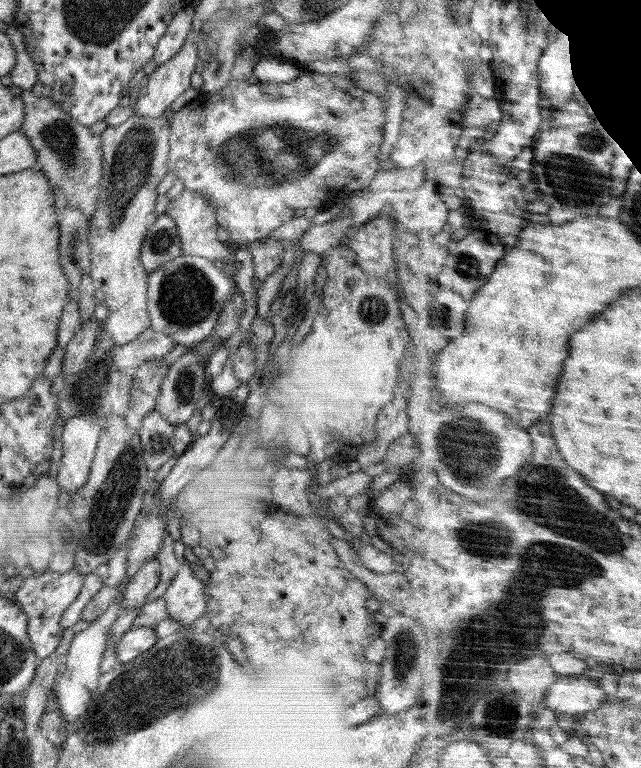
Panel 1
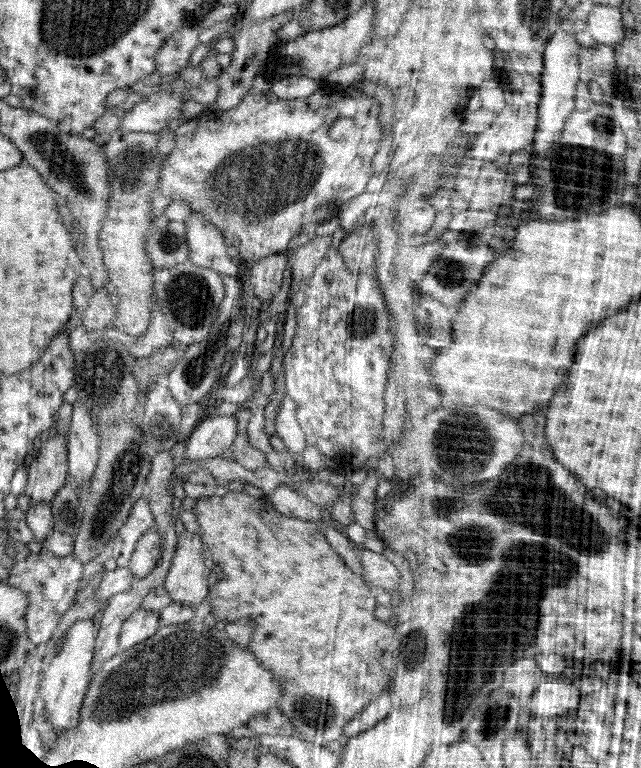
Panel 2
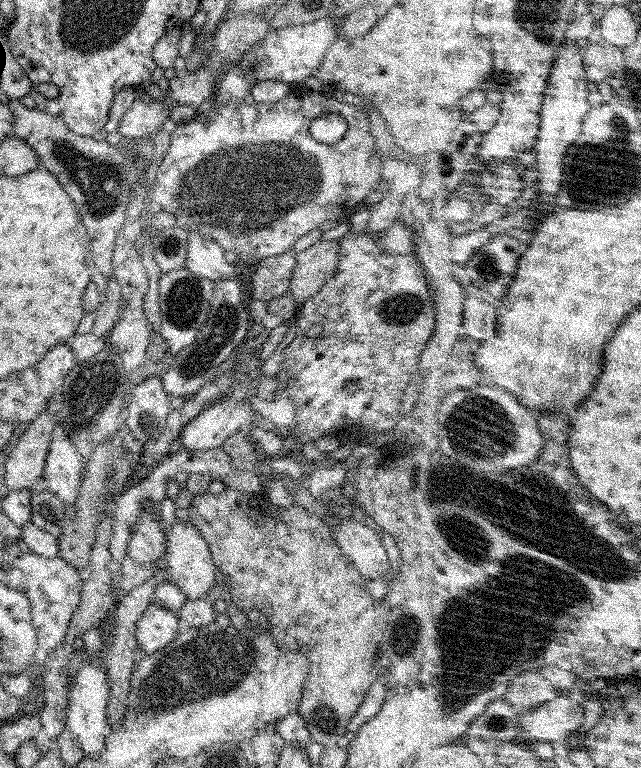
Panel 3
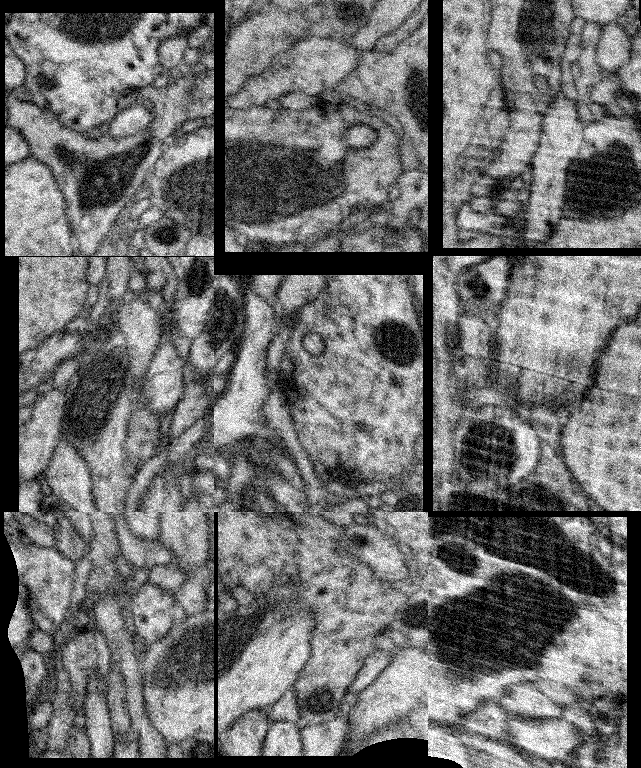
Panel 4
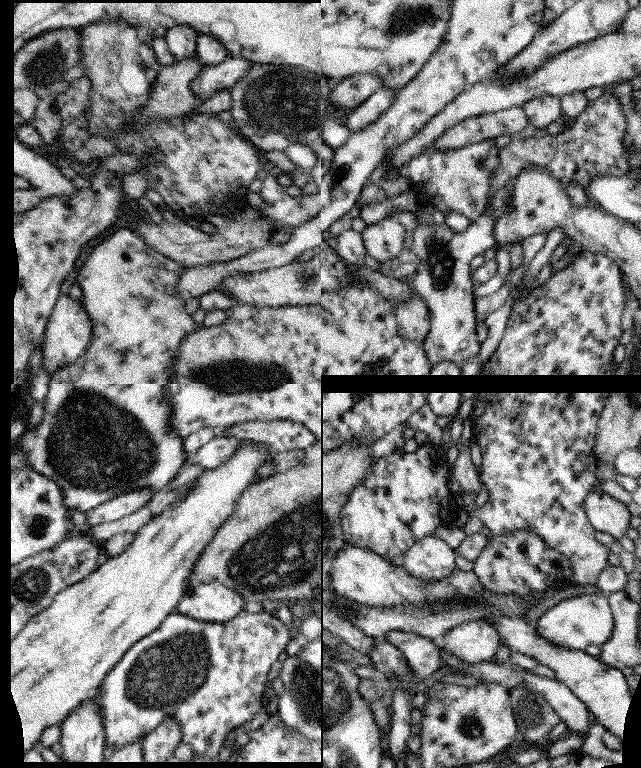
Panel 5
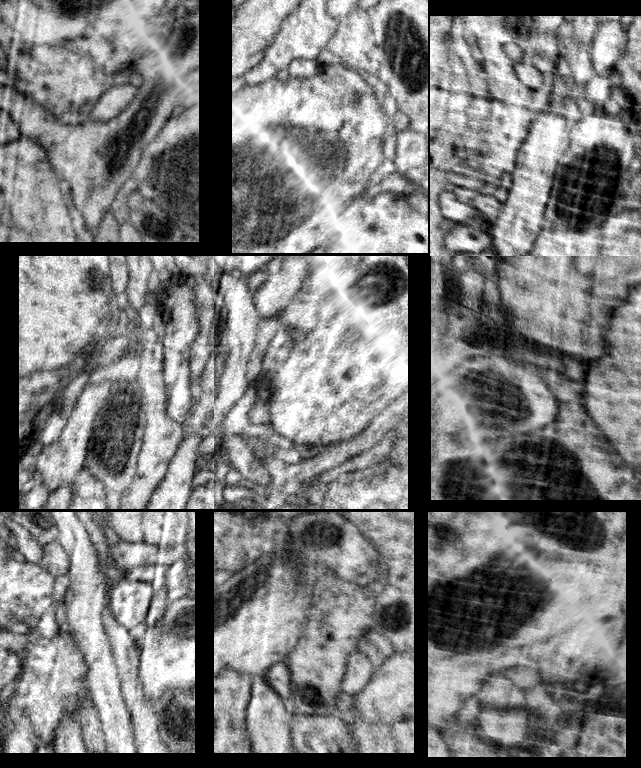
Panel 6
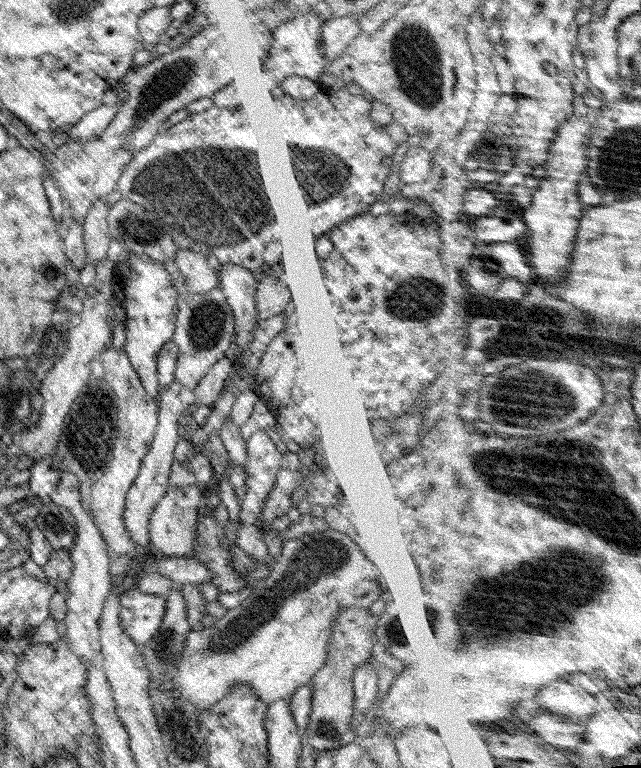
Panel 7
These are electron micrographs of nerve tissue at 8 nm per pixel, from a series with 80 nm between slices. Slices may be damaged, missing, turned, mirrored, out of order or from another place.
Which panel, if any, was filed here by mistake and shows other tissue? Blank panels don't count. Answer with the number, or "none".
5

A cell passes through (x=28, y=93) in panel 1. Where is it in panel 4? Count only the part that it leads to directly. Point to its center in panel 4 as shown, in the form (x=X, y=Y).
(x=99, y=175)

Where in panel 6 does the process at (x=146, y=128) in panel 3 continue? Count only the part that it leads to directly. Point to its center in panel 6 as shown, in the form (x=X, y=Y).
(x=112, y=105)

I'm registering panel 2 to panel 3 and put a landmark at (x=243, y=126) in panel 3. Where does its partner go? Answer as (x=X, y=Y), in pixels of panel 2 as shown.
(x=260, y=124)

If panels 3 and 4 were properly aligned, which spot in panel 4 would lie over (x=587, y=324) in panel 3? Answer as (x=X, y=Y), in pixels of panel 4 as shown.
(x=573, y=335)

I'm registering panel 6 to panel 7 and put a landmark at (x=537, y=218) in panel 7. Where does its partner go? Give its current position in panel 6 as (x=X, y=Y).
(x=501, y=234)

